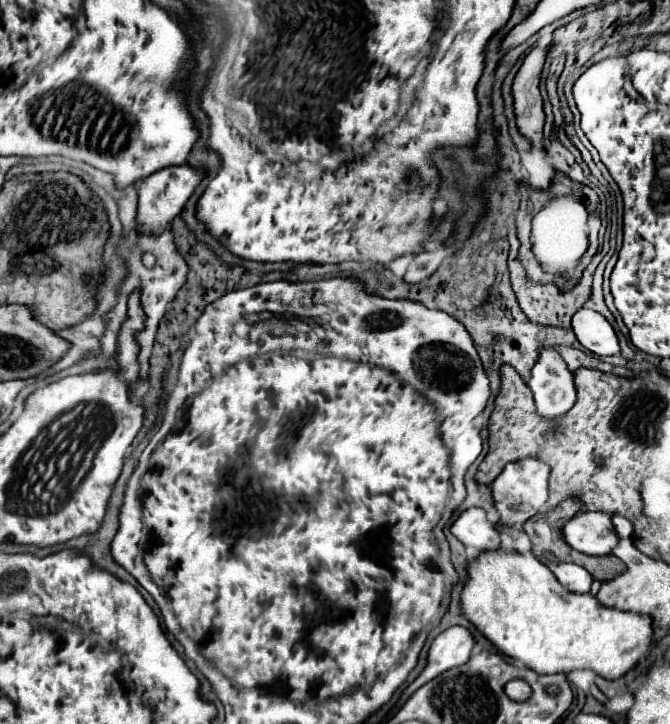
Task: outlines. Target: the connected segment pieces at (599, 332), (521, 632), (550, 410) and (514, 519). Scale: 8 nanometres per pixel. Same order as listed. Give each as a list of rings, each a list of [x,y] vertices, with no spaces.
[[[582,308],[572,316],[572,330],[578,342],[598,356],[618,356],[620,346],[610,322],[594,310]]]
[[[502,548],[480,552],[466,564],[466,572],[468,578],[460,594],[460,606],[466,620],[490,640],[498,652],[520,660],[538,674],[568,674],[572,670],[588,668],[602,678],[614,680],[632,670],[652,646],[652,622],[646,616],[610,610],[600,606],[592,594],[572,594],[564,590],[550,568],[528,552],[504,552]]]
[[[540,348],[538,360],[530,370],[528,386],[534,394],[536,410],[544,418],[558,418],[576,402],[572,372],[554,348]]]
[[[534,458],[508,464],[490,486],[496,510],[500,514],[500,524],[504,526],[524,524],[534,514],[538,514],[548,502],[548,476],[550,476],[550,468],[544,466],[544,462]]]

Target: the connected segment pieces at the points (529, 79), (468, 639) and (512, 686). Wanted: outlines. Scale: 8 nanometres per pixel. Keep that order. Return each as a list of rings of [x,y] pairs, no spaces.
[[[548,46],[532,48],[512,84],[514,94],[514,112],[516,124],[520,132],[534,144],[542,146],[542,126],[544,126],[544,112],[542,112],[542,96],[538,90],[540,72],[548,54]]]
[[[452,626],[444,632],[440,632],[430,650],[428,650],[428,662],[424,666],[424,670],[420,672],[420,676],[402,692],[400,696],[400,704],[404,700],[408,700],[412,696],[414,690],[418,690],[422,684],[430,682],[432,678],[440,676],[442,672],[456,668],[460,664],[464,664],[470,658],[470,652],[474,648],[474,638],[472,634],[462,628],[462,626]]]
[[[512,680],[506,684],[506,694],[516,702],[524,702],[530,698],[532,689],[524,680]]]

